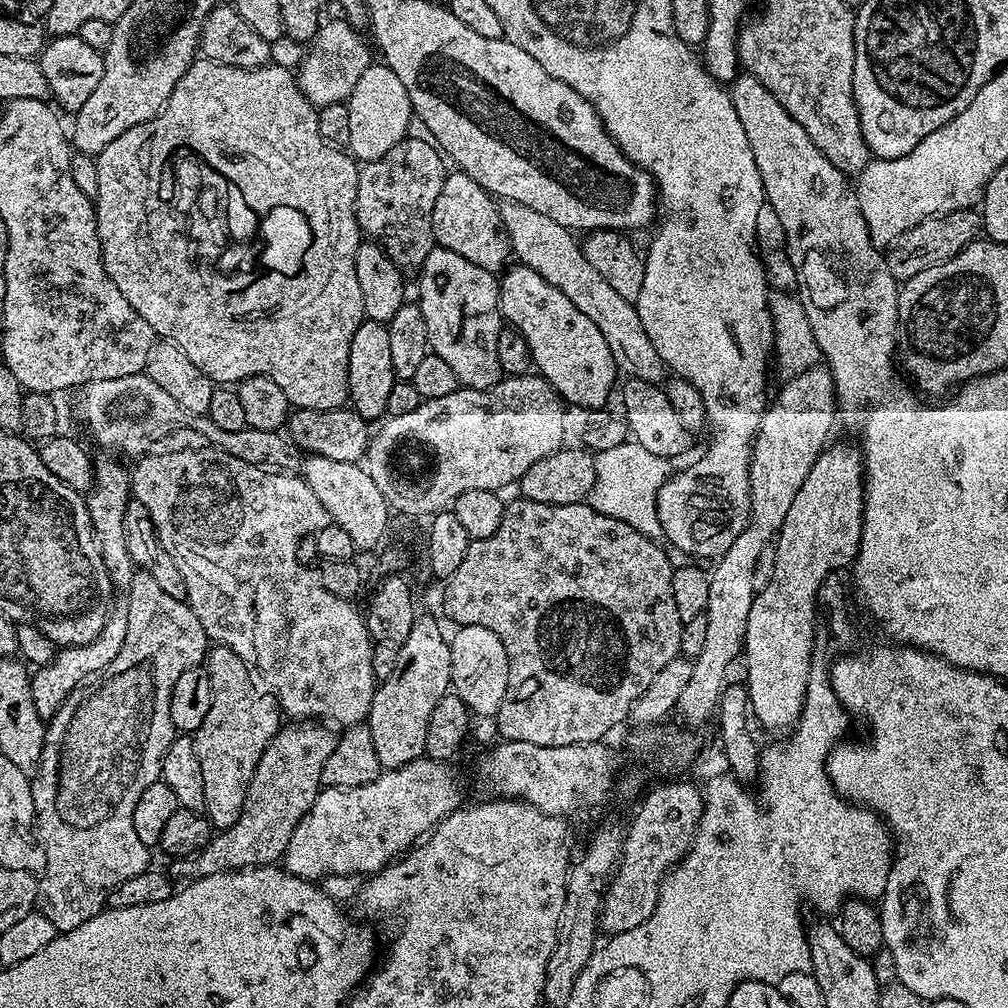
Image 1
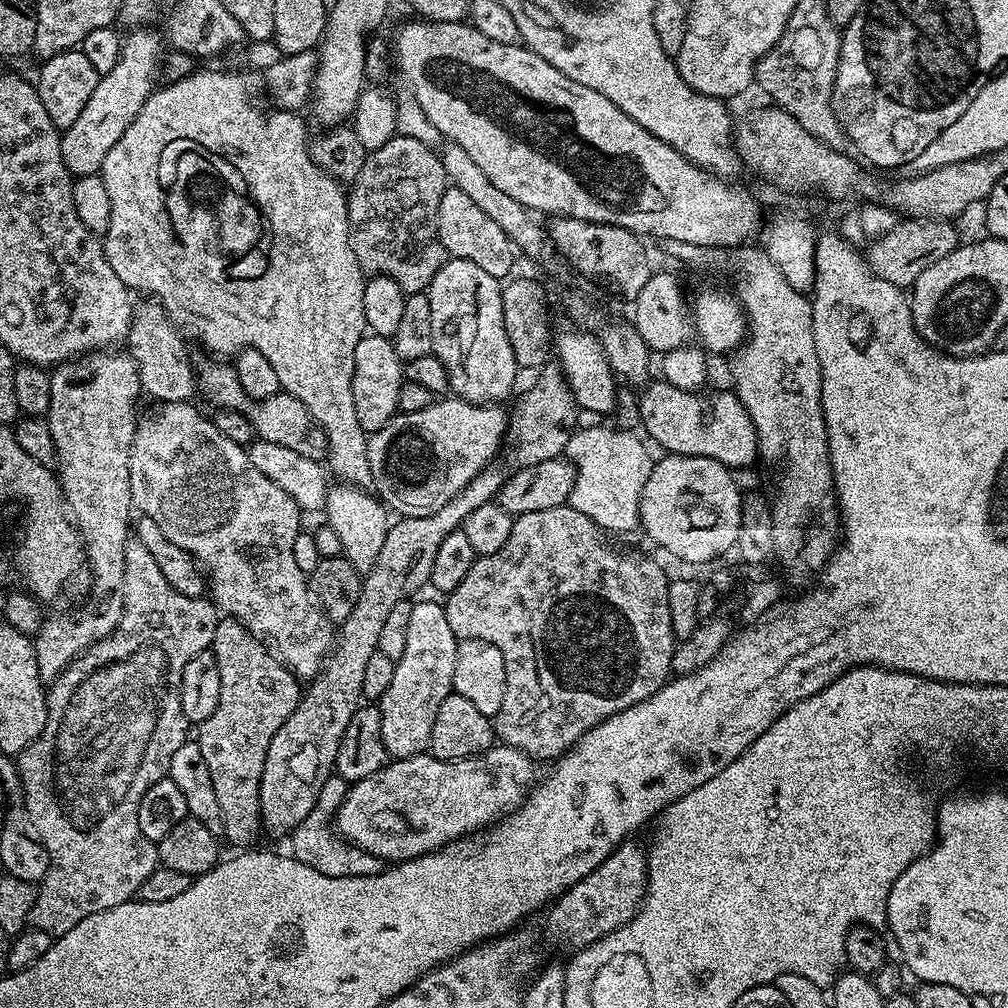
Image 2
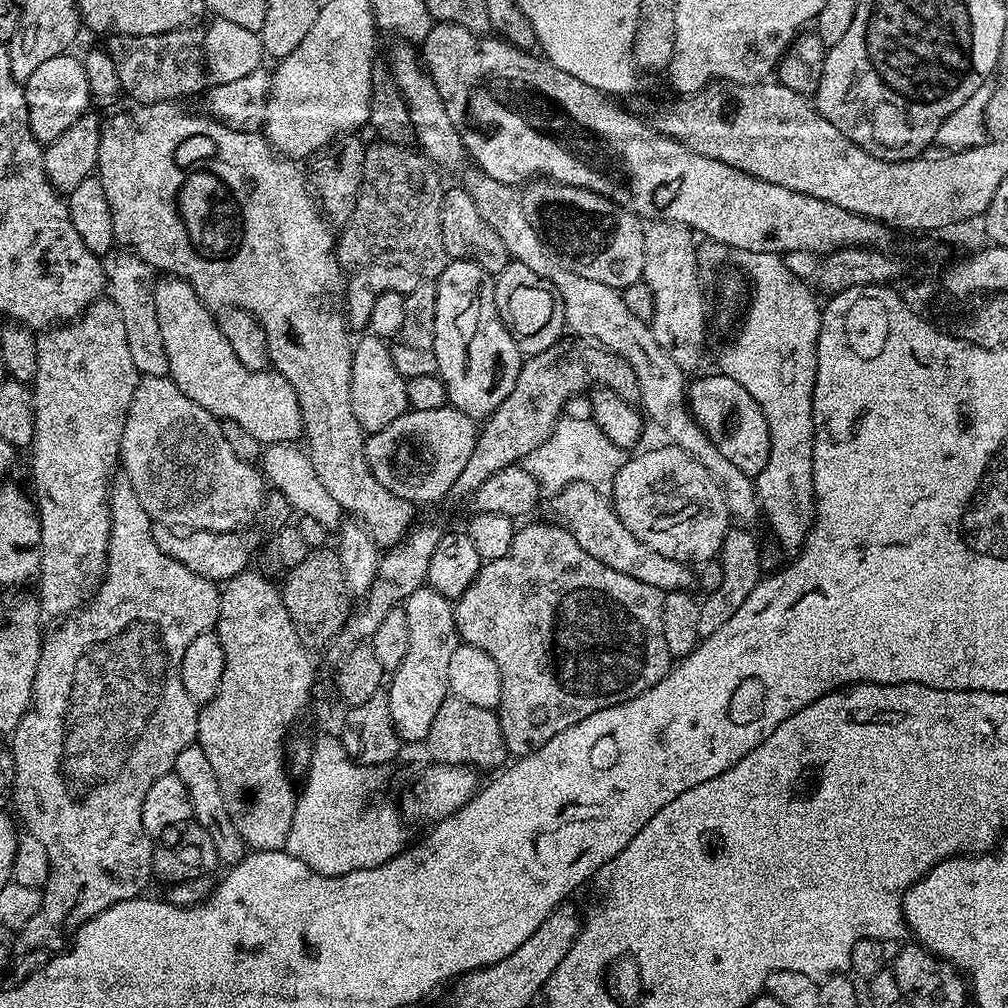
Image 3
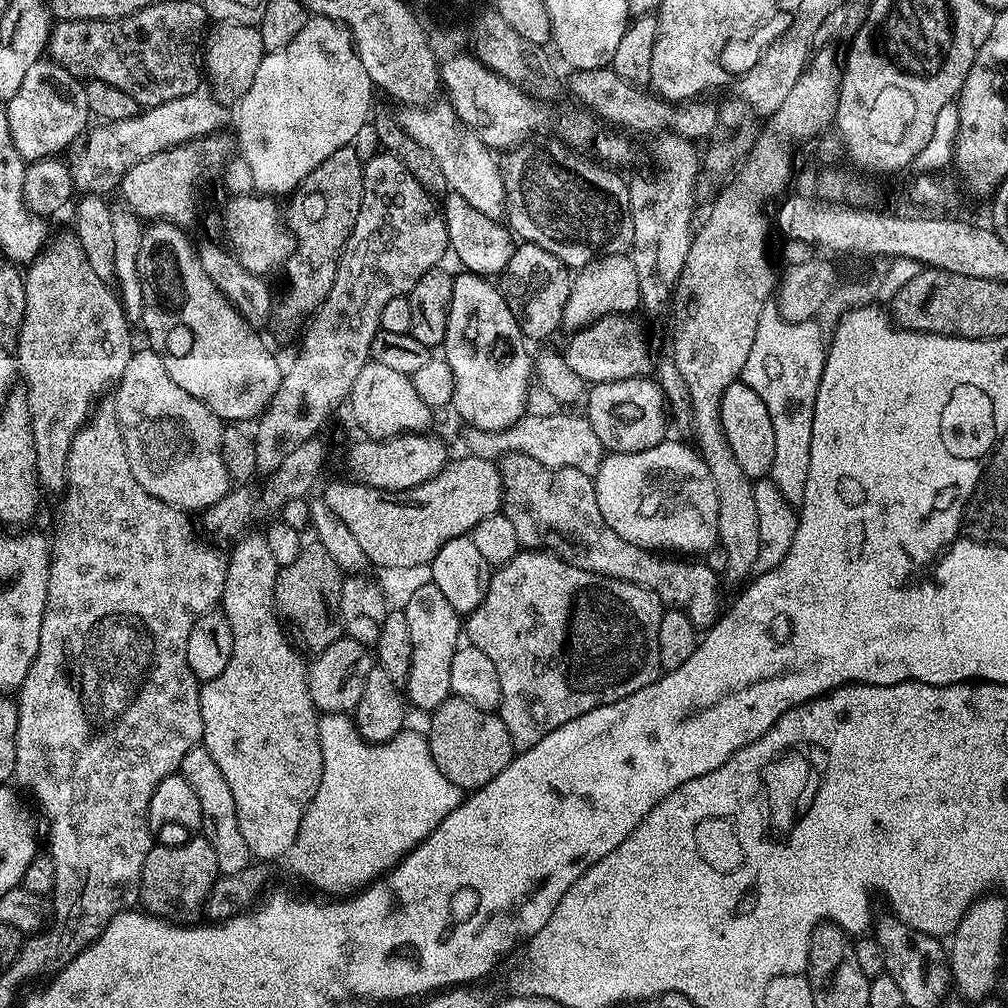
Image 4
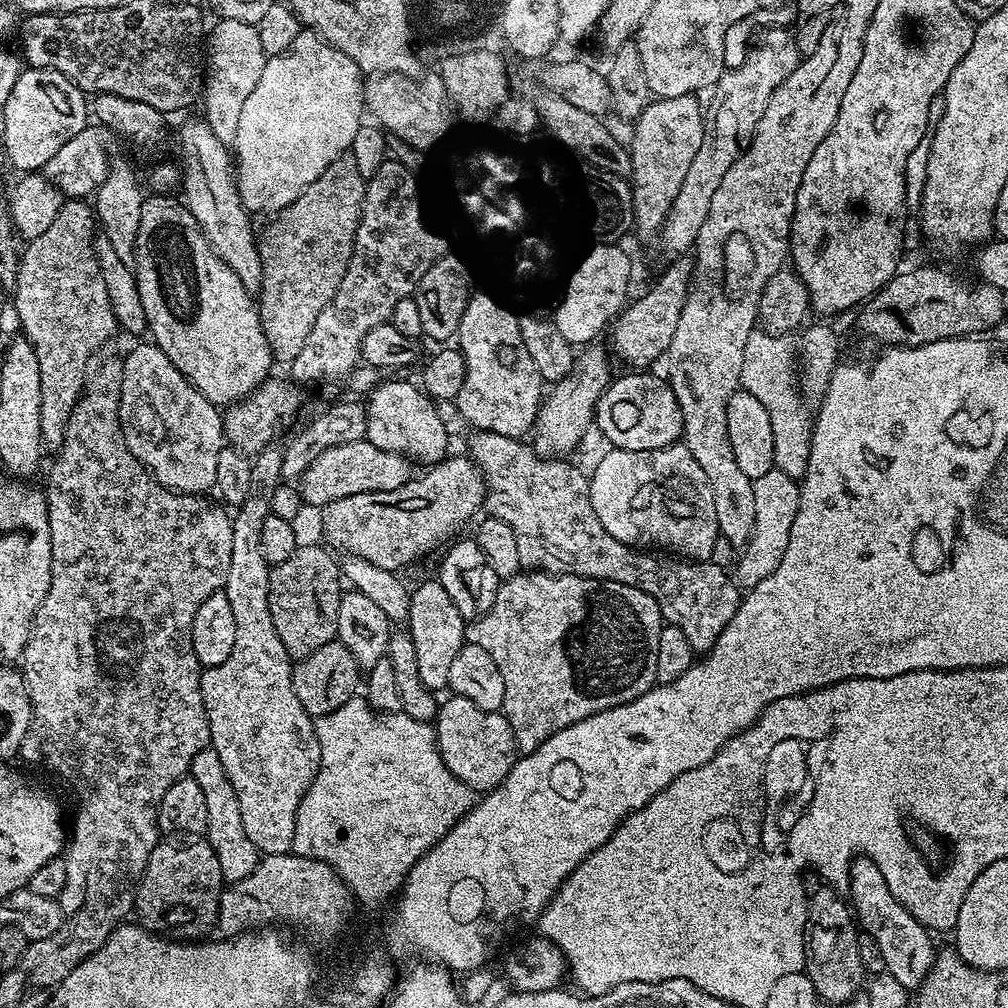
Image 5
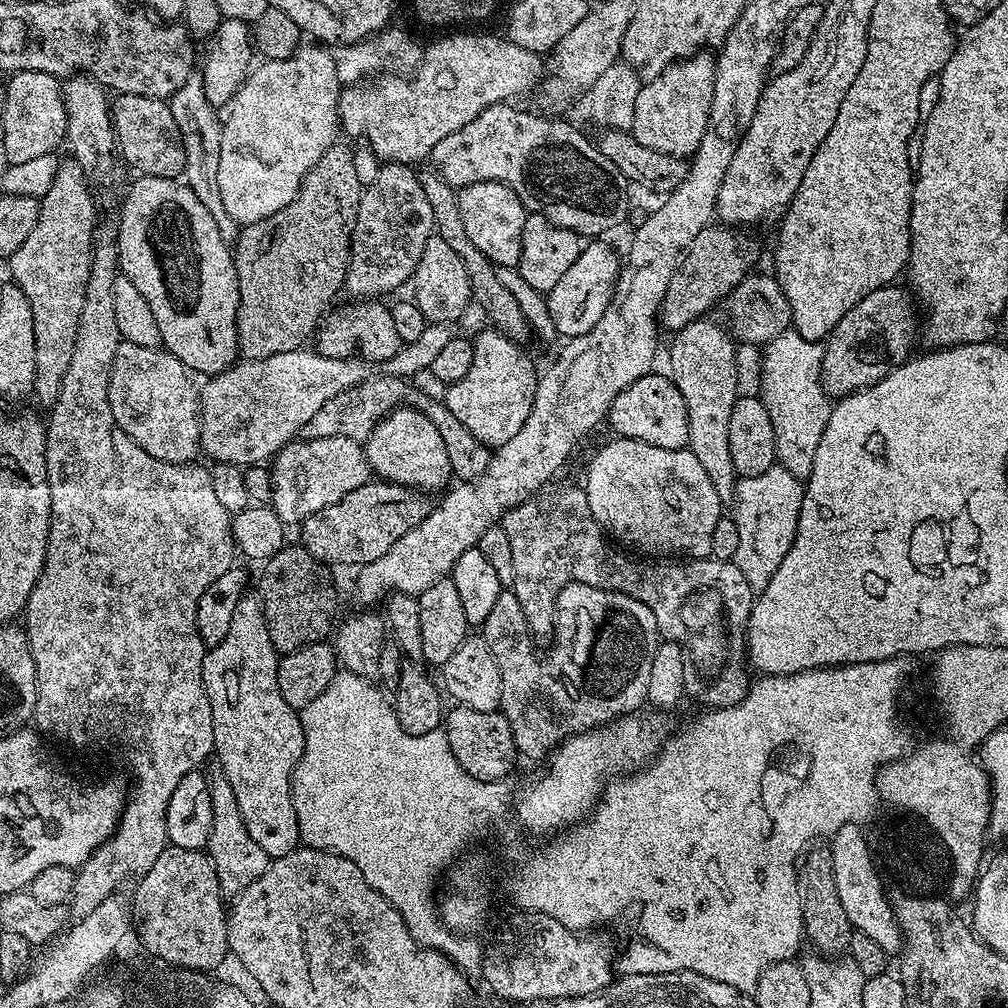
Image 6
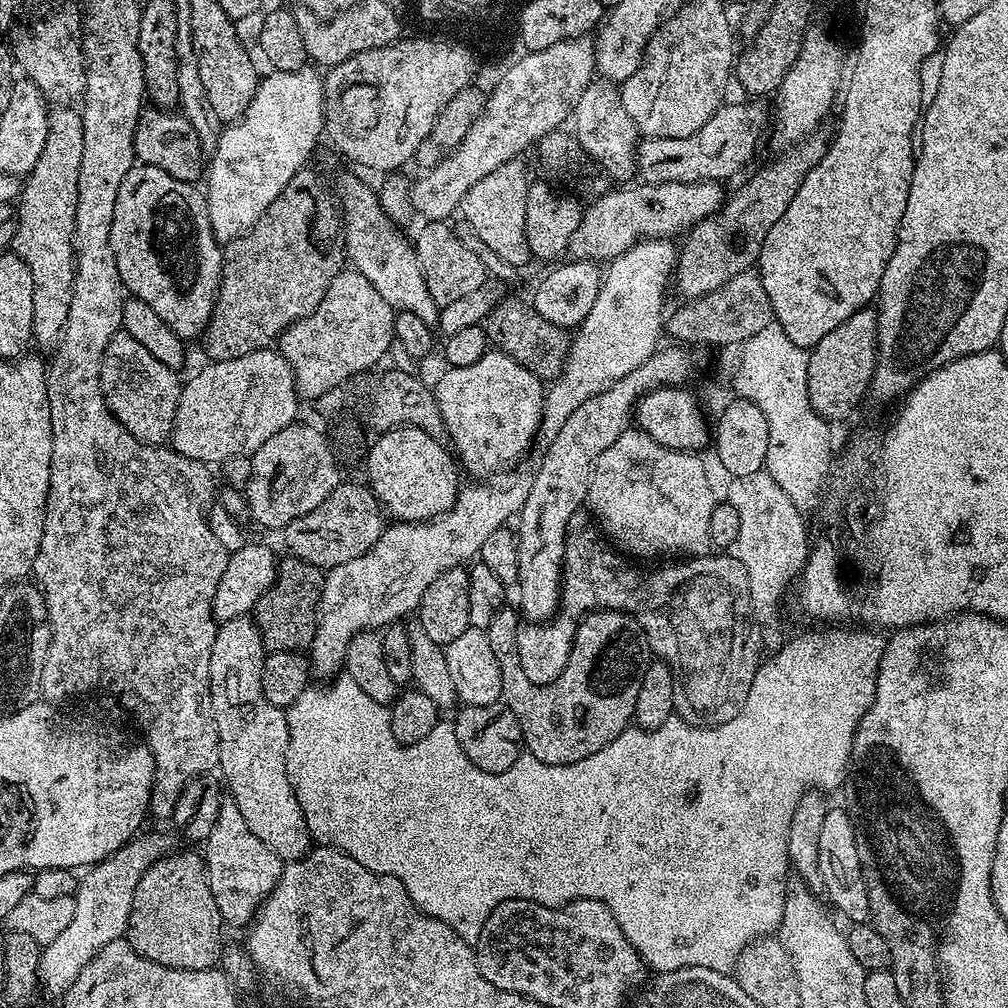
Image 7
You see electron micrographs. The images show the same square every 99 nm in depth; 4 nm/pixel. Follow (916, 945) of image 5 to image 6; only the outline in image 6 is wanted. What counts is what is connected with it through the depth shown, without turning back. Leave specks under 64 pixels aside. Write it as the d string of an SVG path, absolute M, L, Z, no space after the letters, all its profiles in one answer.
M856 822L846 824L830 837L832 848L827 849L827 854L832 863L838 902L842 902L842 910L846 910L846 918L855 931L867 934L873 942L882 946L884 952L896 954L904 947L904 933L900 931L900 924L894 918L885 881L880 881L880 872L872 861L872 848L860 828L863 827Z

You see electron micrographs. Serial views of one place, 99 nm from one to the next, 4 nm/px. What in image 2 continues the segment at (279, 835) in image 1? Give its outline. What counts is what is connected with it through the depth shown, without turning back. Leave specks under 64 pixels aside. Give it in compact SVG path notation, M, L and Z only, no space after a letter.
M545 366L539 369L535 376L536 381L521 394L520 401L510 408L508 430L502 445L502 460L504 456L505 465L500 464L501 462L488 464L477 476L470 478L470 482L466 482L466 486L462 486L462 490L458 490L458 494L454 494L454 498L450 498L446 506L434 510L434 514L405 516L397 519L389 527L386 542L378 553L378 562L374 562L374 566L370 566L370 570L363 573L358 602L354 602L354 610L350 610L345 620L339 621L331 653L325 656L319 672L311 677L303 689L298 706L292 711L290 718L286 718L286 722L278 726L278 734L270 738L270 750L266 750L266 766L262 766L260 779L260 818L267 831L269 828L272 832L291 833L292 829L297 828L307 818L310 810L318 802L318 794L322 786L328 781L329 776L333 775L342 734L346 734L346 726L350 723L350 718L354 718L357 708L361 707L364 696L362 678L366 674L366 662L370 662L372 655L377 652L376 647L382 625L386 622L390 610L398 606L398 602L412 600L417 595L415 592L423 584L429 583L430 570L434 570L434 557L437 556L438 546L442 546L446 534L461 531L471 511L478 510L478 506L495 501L499 497L500 487L508 480L510 470L538 466L538 462L555 460L565 455L568 437L574 428L574 401L568 379L558 366Z

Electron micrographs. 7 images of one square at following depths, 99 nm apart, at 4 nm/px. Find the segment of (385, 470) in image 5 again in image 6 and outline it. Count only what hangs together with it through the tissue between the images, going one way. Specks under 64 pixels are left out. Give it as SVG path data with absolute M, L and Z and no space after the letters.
M297 438L281 448L270 464L272 481L272 500L270 507L278 514L278 518L286 526L299 526L310 514L322 510L326 506L334 506L346 494L358 490L358 486L369 483L370 469L364 457L364 444L350 438L314 438L306 440Z

